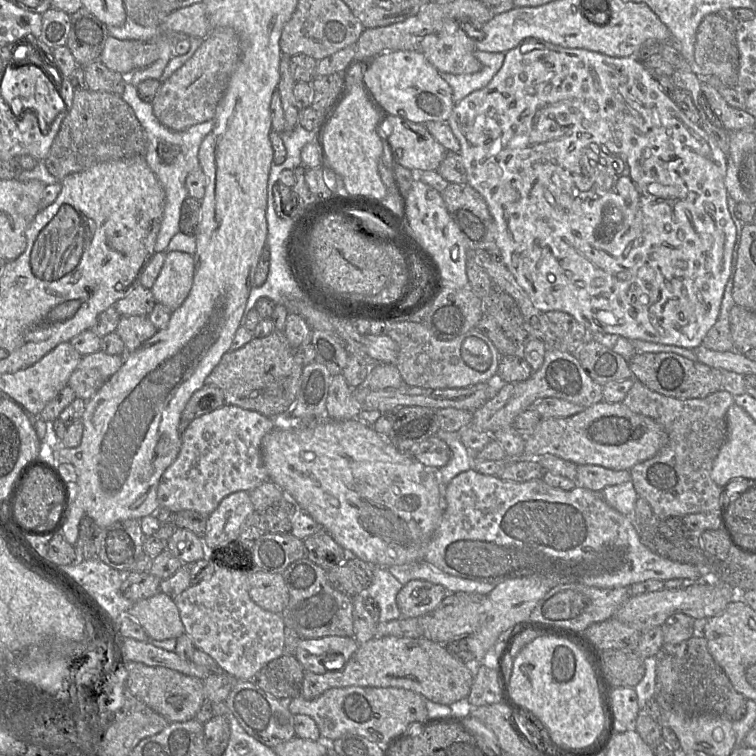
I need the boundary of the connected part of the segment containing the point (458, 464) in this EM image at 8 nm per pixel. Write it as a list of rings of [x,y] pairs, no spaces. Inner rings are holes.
[[[439,430],[435,437],[443,440],[451,451],[449,462],[437,470],[441,485],[445,487],[461,472],[474,468],[474,459],[472,459],[471,451],[460,441],[457,432]]]

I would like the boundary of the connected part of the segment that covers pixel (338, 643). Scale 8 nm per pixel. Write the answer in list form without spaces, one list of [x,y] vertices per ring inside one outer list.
[[[327,636],[316,639],[301,639],[295,657],[306,671],[322,674],[345,664],[358,650],[354,637]]]

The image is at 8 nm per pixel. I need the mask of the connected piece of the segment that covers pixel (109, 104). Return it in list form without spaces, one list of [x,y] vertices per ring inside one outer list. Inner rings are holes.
[[[88,88],[75,89],[68,109],[48,156],[44,160],[51,175],[63,180],[99,163],[145,155],[146,134],[132,108],[122,96]]]

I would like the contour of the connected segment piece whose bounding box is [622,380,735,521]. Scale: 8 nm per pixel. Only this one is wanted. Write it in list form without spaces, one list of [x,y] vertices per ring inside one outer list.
[[[634,380],[622,402],[632,412],[659,424],[668,436],[666,445],[651,459],[630,469],[638,497],[645,499],[662,521],[689,514],[721,513],[721,488],[711,479],[714,460],[727,439],[726,414],[734,397],[721,389],[706,398],[681,400],[654,392]]]

